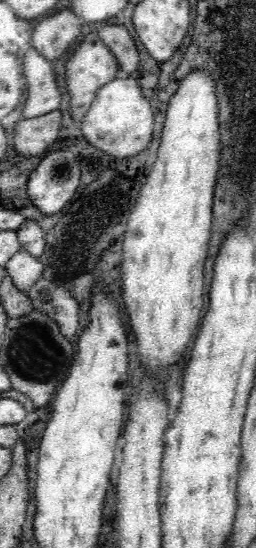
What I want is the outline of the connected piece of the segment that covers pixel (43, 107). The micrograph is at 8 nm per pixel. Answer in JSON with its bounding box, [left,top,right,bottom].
[22,46,62,119]

